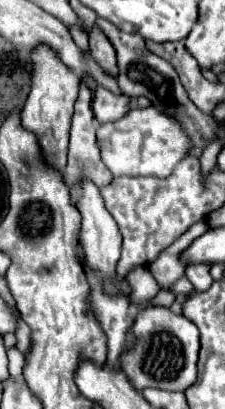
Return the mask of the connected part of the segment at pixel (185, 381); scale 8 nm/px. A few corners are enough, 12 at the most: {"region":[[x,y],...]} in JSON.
{"region":[[150,306],[122,370],[136,390],[196,382],[198,328]]}

